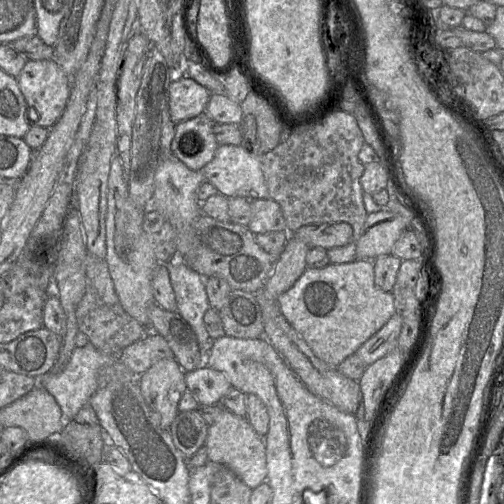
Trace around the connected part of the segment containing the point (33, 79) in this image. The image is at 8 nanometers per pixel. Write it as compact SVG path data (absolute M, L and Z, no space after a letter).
M55 59L28 60L22 68L17 82L28 105L27 120L31 126L50 129L62 115L72 86L70 78Z

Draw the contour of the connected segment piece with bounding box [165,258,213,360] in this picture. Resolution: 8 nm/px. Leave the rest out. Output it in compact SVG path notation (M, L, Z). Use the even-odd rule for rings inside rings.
M171 258L166 264L170 282L175 294L177 311L194 331L202 359L211 348L203 317L210 308L204 280L200 274L191 269L183 260Z

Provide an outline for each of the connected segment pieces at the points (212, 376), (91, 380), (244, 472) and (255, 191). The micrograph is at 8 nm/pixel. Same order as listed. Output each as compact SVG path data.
M205 365L186 372L185 382L187 390L195 396L200 406L221 404L222 398L232 387L222 372Z
M88 342L83 347L75 347L70 360L61 372L47 372L37 379L39 386L46 389L56 400L62 414L73 420L74 416L89 402L90 397L98 390L98 377L102 368L111 366L118 360L118 354L103 353Z
M224 409L215 422L208 427L204 446L210 462L226 466L251 490L266 480L267 465L264 441L246 418Z
M219 145L212 160L201 170L194 171L202 171L206 181L212 183L226 197L239 196L248 200L269 198L260 157L242 145Z

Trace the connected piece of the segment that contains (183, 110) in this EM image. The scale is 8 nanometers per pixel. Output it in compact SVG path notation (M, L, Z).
M185 73L175 74L169 85L169 114L178 124L205 112L211 92Z

